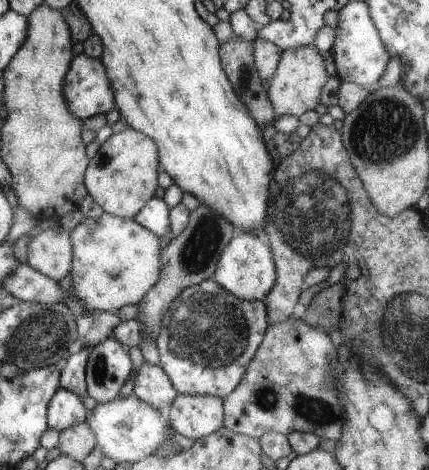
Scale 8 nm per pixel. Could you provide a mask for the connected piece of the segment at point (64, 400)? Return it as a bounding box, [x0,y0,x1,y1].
[48,387,87,433]

